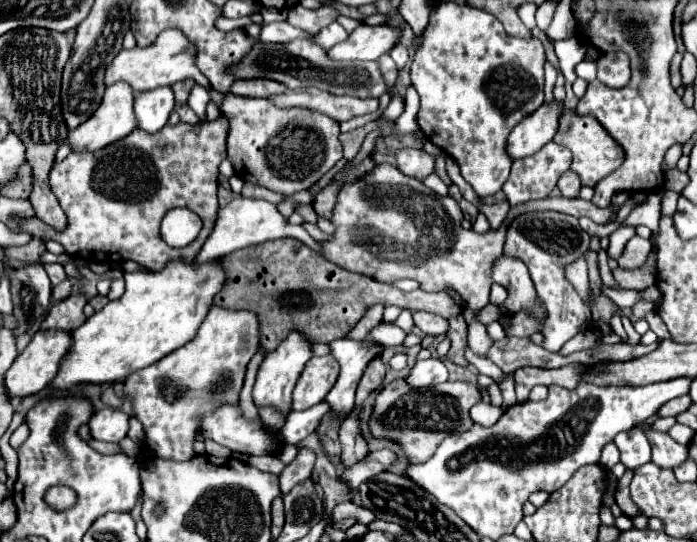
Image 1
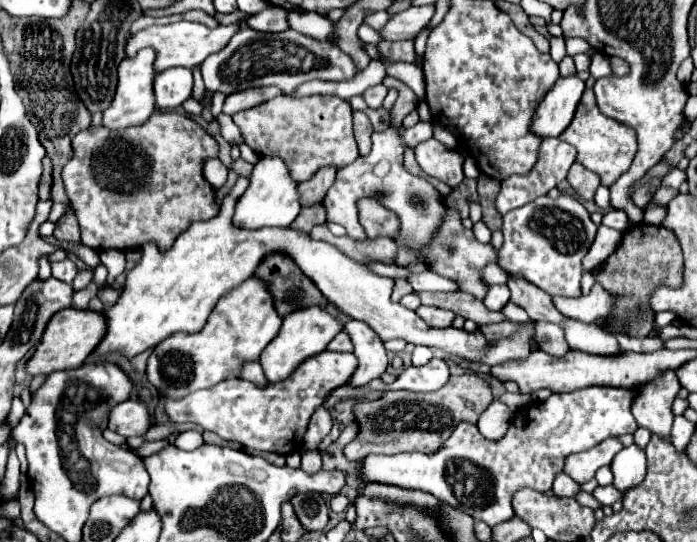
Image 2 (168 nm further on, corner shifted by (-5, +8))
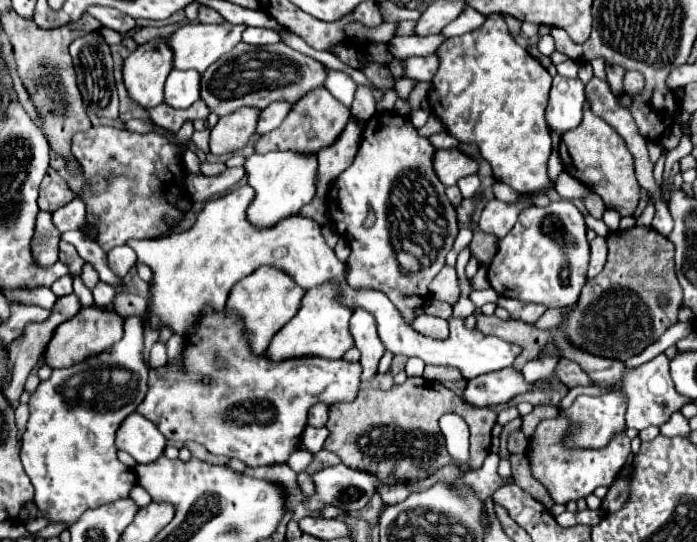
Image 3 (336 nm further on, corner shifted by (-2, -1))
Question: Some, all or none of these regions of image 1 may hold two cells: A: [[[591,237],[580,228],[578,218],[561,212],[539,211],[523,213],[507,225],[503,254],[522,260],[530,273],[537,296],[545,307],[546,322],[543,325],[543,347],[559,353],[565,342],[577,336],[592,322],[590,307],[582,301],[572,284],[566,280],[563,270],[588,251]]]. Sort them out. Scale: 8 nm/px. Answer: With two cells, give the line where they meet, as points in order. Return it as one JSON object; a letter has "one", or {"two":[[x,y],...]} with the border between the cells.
{"A":"one"}

